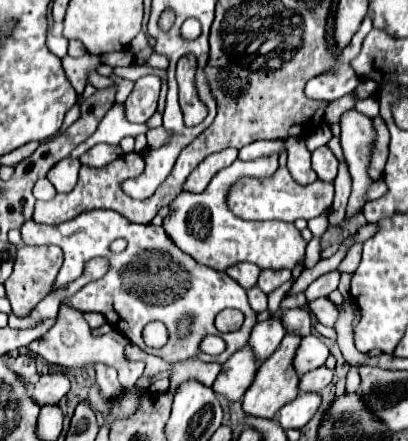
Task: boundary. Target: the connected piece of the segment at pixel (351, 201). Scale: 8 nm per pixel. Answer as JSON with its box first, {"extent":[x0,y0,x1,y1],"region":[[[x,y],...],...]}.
{"extent":[340,108,376,220],"region":[[[354,108],[340,116],[340,126],[342,126],[340,142],[352,176],[352,192],[346,204],[346,220],[348,220],[360,214],[362,208],[368,204],[366,192],[372,184],[372,178],[368,176],[368,166],[376,142],[376,130],[372,126],[372,118],[360,114]]]}

